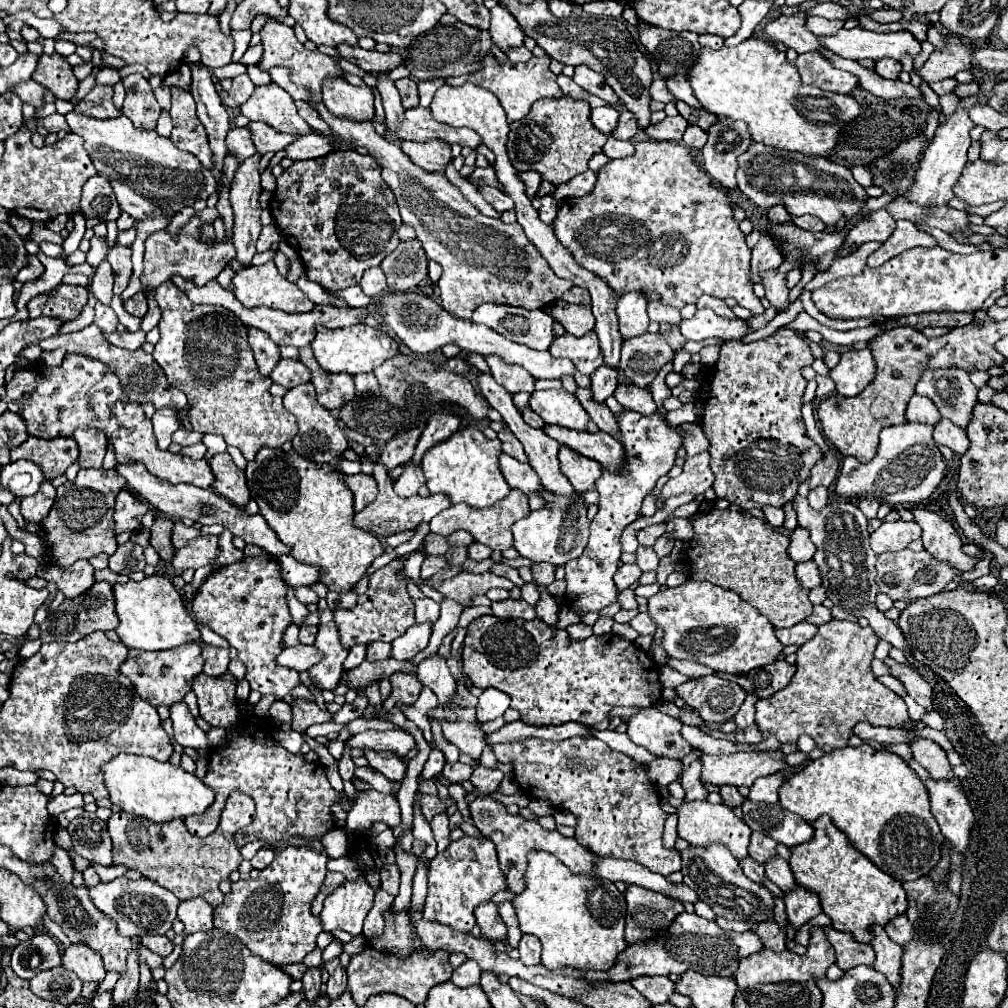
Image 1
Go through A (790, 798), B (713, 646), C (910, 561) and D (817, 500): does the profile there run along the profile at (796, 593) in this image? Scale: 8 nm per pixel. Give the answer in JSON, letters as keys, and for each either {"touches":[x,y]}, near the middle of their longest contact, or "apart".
{"A":"apart","B":{"touches":[739,597]},"C":"apart","D":"apart"}

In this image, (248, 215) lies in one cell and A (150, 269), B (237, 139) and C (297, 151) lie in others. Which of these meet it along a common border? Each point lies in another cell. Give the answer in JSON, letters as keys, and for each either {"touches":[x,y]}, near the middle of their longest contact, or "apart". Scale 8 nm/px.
{"A":{"touches":[234,248]},"B":{"touches":[247,158]},"C":"apart"}

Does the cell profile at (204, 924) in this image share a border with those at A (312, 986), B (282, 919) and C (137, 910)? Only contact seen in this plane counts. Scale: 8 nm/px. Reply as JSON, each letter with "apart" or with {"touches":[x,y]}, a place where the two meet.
{"A":"apart","B":{"touches":[212,918]},"C":{"touches":[177,908]}}

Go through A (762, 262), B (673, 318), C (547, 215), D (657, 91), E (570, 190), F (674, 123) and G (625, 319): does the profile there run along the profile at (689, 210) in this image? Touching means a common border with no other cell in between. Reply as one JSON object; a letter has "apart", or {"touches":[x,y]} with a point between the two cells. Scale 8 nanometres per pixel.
{"A":{"touches":[750,268]},"B":{"touches":[660,301]},"C":{"touches":[557,214]},"D":"apart","E":{"touches":[582,195]},"F":{"touches":[666,140]},"G":{"touches":[632,291]}}

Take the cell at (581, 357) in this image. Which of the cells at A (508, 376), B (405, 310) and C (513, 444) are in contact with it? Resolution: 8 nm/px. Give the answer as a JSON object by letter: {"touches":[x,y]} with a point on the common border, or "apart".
{"A":"apart","B":{"touches":[563,357]},"C":"apart"}

